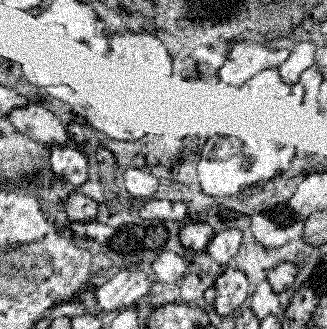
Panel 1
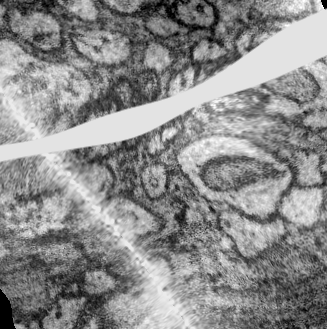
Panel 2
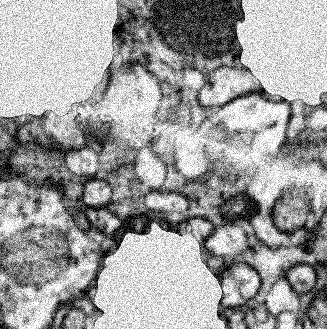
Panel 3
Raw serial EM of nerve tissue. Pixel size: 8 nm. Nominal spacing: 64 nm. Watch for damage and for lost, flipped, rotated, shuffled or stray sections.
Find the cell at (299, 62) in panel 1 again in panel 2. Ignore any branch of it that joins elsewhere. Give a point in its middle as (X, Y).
(299, 206)

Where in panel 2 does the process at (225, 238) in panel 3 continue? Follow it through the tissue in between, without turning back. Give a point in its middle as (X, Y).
(204, 51)

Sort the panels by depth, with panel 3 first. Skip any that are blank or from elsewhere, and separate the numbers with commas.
3, 1, 2

